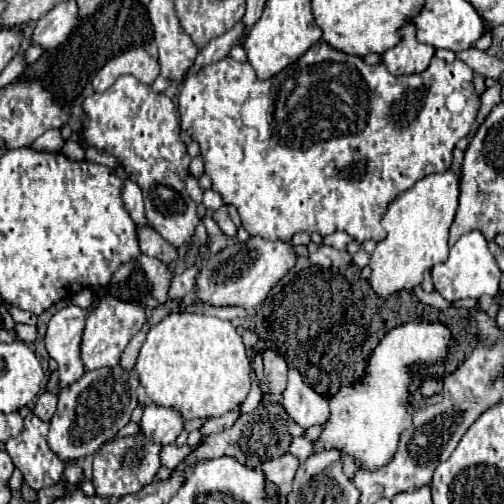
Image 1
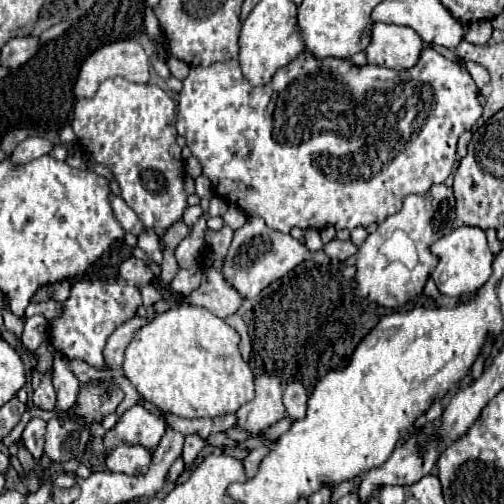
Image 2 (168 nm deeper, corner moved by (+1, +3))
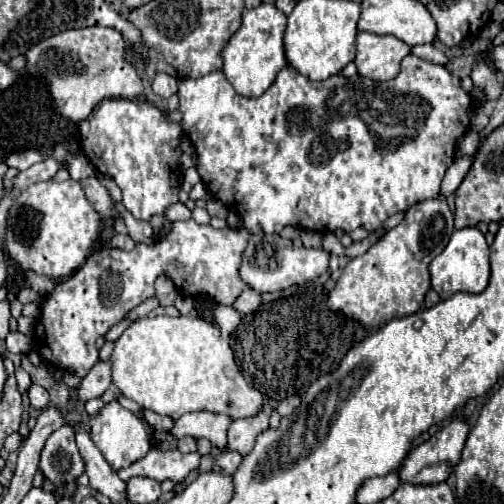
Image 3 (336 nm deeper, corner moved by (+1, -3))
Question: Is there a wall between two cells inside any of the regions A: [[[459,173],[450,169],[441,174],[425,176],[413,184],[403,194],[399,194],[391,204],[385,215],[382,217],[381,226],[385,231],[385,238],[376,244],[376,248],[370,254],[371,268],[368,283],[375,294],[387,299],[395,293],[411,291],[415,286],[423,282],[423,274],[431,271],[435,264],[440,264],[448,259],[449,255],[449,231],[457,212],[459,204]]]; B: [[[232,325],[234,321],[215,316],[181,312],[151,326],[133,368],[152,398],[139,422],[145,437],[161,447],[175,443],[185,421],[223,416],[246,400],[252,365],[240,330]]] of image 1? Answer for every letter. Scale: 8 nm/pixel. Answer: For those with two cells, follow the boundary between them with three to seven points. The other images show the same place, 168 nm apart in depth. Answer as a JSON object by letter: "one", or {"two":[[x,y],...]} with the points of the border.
{"A":"one","B":{"two":[[151,403],[174,408],[184,421]]}}

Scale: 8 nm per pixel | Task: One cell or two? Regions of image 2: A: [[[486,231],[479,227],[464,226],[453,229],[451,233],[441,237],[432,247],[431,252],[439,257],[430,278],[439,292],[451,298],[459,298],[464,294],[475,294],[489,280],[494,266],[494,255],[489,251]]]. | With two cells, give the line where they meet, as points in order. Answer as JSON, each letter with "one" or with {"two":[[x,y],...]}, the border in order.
{"A":"one"}

